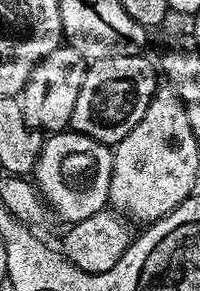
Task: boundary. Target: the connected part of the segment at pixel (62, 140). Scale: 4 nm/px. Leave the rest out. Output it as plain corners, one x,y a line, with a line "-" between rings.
65,129
51,132
45,138
36,162
34,184
53,212
56,211
71,225
109,206
110,177
112,176
113,148
100,143
80,131

